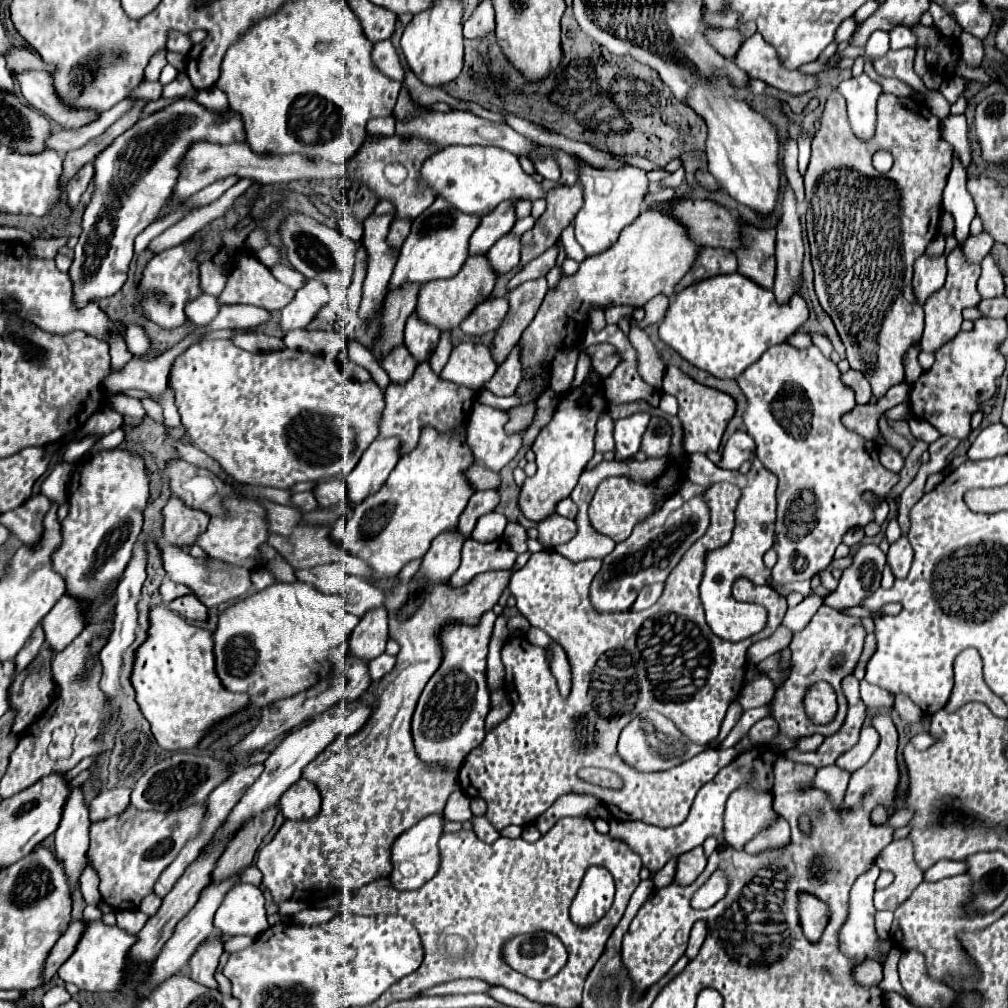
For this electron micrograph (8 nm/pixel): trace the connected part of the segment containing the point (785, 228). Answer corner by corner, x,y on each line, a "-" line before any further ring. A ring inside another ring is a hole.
790,184
784,188
782,198
782,216
776,226
776,282
774,294
778,302
788,302
794,292
798,292
796,282
800,280
804,244
802,244
802,230
800,220
796,214
796,198

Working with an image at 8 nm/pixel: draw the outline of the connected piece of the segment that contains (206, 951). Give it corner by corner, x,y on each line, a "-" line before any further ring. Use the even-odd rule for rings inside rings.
208,936
198,950
192,954
190,958
190,978
194,978
196,982
210,986
210,988
218,988
216,980
214,980
214,970
218,966
218,960
222,956
222,938
220,936

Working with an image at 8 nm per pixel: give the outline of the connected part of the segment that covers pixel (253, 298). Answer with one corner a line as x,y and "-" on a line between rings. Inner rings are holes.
242,252
234,260
236,268
218,296
220,304
258,304
266,310
282,310
290,302
294,290
278,282
262,262
254,256
244,258

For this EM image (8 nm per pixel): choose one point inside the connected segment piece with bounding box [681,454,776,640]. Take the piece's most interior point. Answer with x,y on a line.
753,534

